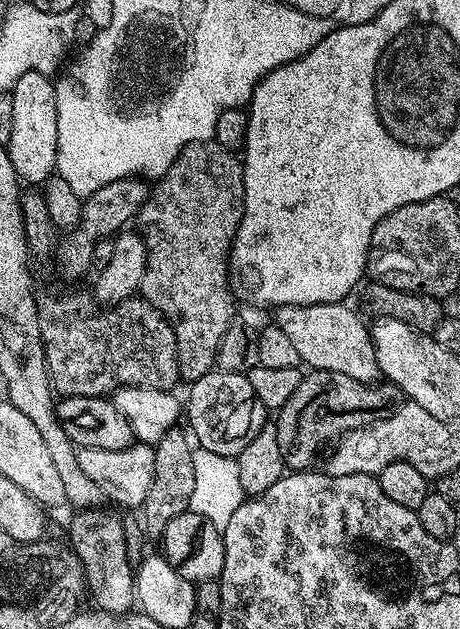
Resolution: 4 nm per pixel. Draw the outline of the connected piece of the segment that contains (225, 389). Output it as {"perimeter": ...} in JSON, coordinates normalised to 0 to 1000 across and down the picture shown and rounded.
{"perimeter":[[[465,590],[417,607],[409,618],[409,687],[422,703],[428,700],[426,706],[435,712],[467,717],[467,723],[511,730],[580,672],[580,653],[572,641],[563,641],[554,622],[546,622],[546,609],[535,595]]]}

